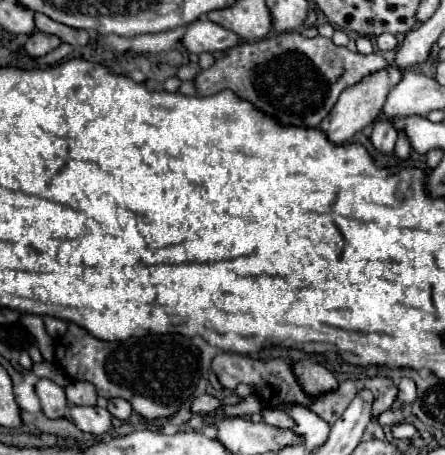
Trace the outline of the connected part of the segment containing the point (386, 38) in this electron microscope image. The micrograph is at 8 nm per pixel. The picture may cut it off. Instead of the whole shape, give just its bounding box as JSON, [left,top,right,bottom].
[376,34,398,50]

